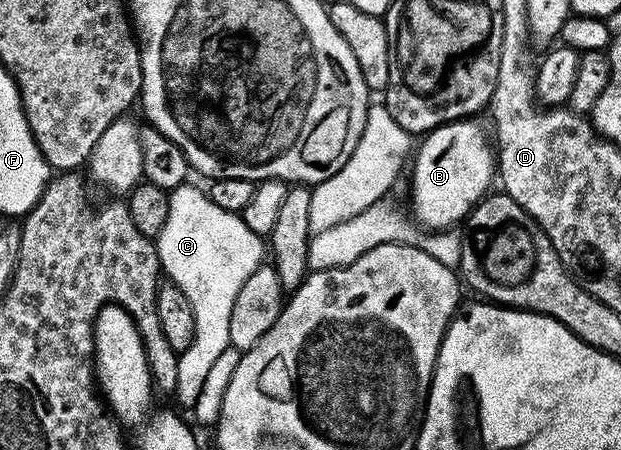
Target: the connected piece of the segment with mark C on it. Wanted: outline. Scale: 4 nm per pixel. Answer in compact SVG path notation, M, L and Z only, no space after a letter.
M188 182L181 186L172 189L168 196L169 200L169 217L165 220L165 227L161 230L161 234L155 238L156 248L158 250L158 258L160 262L160 269L164 272L164 275L170 280L170 283L176 285L185 296L190 311L194 319L194 332L191 339L191 344L188 348L179 355L178 360L178 372L177 372L177 386L174 391L174 397L177 398L177 405L180 409L187 408L187 410L194 409L197 402L197 398L200 397L201 388L205 384L206 375L209 374L210 367L216 362L218 355L223 354L224 351L230 347L231 339L229 338L229 319L233 312L233 306L236 305L237 295L240 294L242 286L252 276L253 273L259 267L262 267L264 263L264 256L267 256L267 246L262 238L262 235L257 234L244 222L243 218L234 212L225 211L224 208L217 206L210 200L210 197L203 191L203 193L195 186L194 183Z

